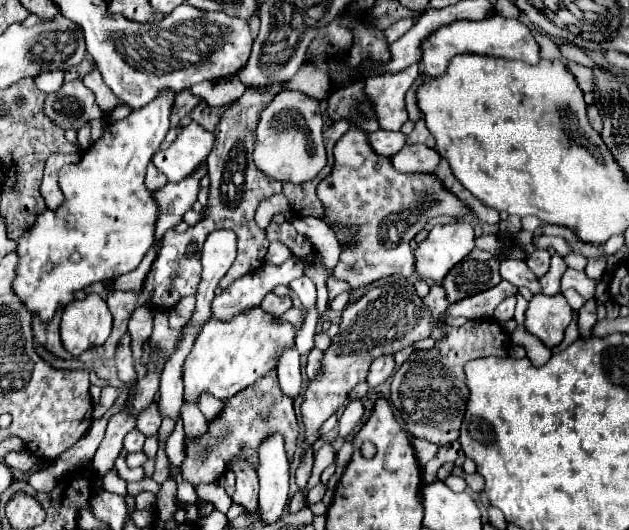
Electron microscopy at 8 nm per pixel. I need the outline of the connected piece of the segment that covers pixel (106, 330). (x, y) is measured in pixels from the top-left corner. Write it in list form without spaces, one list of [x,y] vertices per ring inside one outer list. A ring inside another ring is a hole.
[[[99,294],[73,300],[61,316],[61,342],[65,350],[79,356],[89,346],[103,344],[111,334],[111,312]]]

